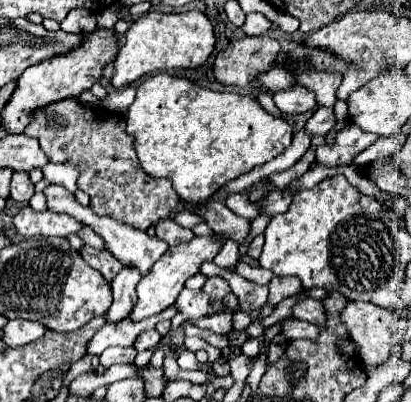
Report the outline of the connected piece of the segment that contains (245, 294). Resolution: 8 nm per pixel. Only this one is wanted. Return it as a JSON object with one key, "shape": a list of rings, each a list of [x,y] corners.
{"shape":[[[205,263],[201,267],[201,273],[205,273],[205,276],[224,278],[229,283],[231,291],[237,295],[239,311],[243,311],[243,313],[253,313],[253,311],[261,309],[263,303],[267,301],[267,287],[255,285],[255,283],[243,279],[241,275],[237,275],[237,273],[233,273],[228,269],[219,269],[213,263]]]}

